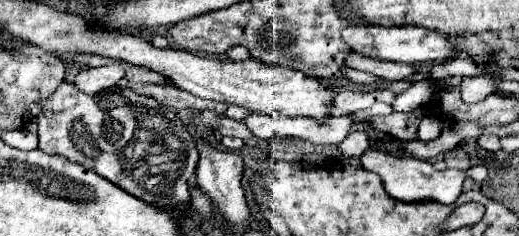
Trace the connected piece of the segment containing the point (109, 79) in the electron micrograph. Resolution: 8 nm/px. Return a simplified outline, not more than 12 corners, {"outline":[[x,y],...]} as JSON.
{"outline":[[119,64],[87,68],[75,86],[97,94],[125,78]]}

